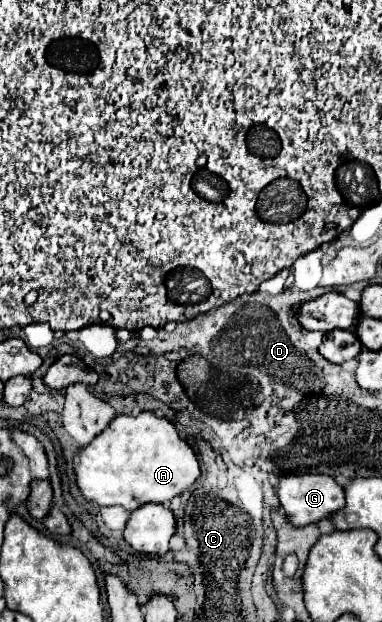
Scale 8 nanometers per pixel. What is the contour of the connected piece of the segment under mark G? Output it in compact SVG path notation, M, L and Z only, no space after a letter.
M282 475L278 485L280 505L286 509L286 515L292 525L306 527L322 519L330 519L336 511L344 509L344 487L328 475Z

